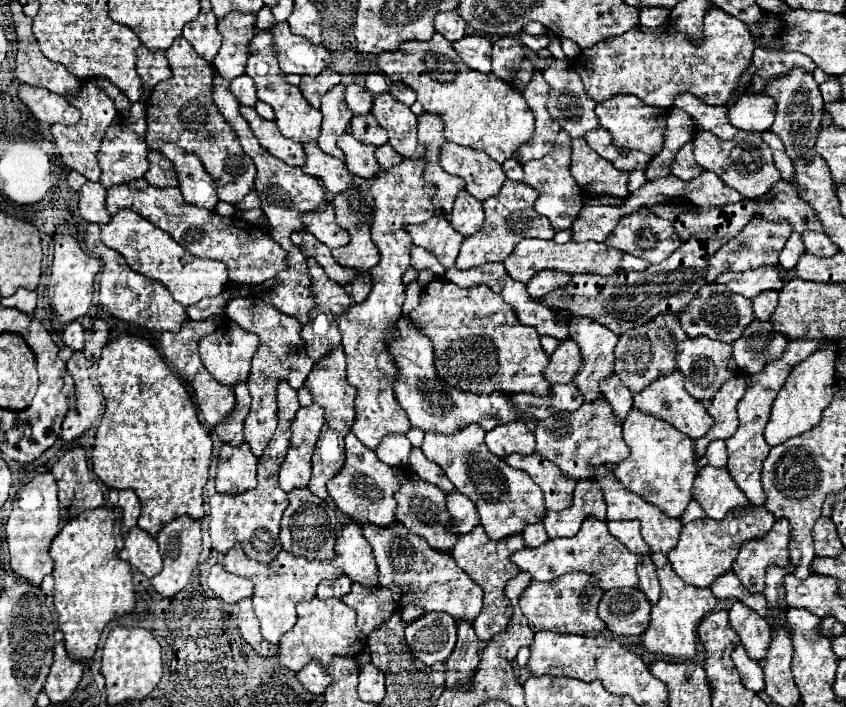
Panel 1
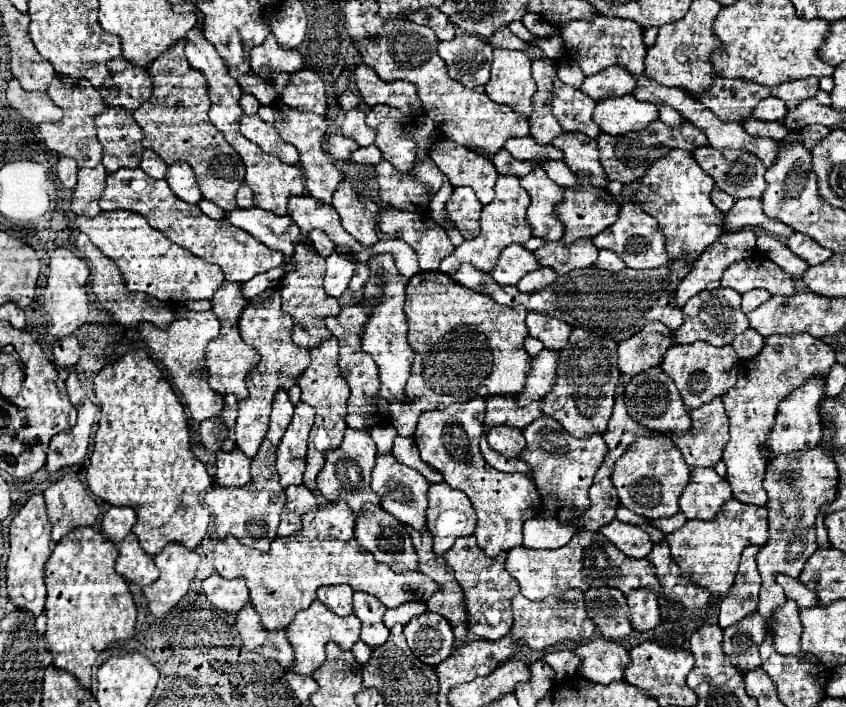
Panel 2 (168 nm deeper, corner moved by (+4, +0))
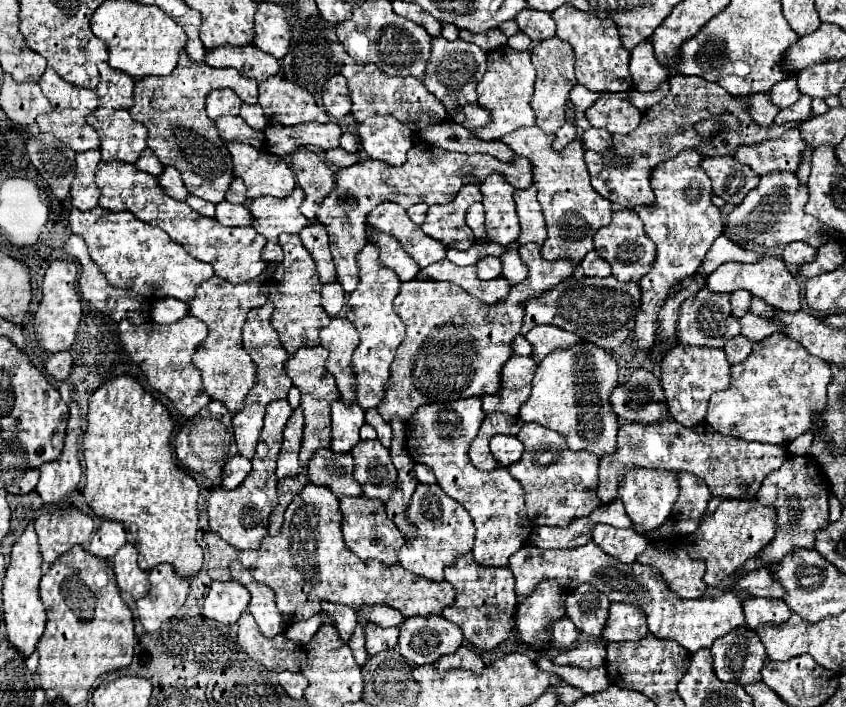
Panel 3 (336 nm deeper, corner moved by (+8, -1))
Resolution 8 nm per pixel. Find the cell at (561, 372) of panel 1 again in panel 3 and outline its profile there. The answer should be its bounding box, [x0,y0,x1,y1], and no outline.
[481,356,537,416]

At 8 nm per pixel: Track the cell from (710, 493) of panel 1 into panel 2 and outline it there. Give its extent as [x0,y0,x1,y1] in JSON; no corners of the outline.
[679,467,733,521]

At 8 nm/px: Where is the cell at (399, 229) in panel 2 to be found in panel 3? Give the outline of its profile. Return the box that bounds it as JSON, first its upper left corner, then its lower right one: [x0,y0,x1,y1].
[367,202,447,268]

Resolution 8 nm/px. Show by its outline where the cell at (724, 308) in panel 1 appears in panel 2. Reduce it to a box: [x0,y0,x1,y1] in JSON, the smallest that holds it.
[675,287,749,347]

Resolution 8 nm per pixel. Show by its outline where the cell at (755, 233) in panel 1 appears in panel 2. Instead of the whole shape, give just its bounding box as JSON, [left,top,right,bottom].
[677,231,757,307]

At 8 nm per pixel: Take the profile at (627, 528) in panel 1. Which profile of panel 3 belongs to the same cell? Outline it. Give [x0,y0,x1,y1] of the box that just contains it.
[591,524,649,564]

